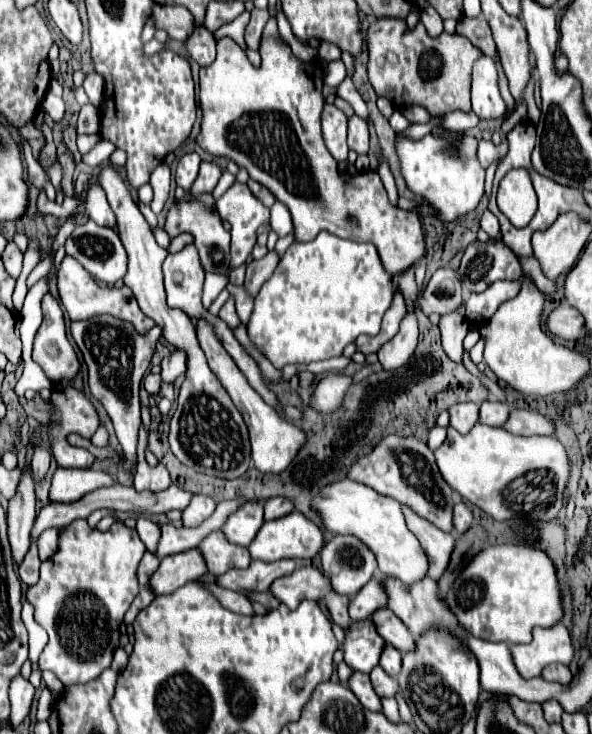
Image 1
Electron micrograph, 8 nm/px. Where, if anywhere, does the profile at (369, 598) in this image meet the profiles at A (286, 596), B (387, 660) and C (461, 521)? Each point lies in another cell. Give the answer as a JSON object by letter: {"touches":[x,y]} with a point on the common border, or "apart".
{"A":{"touches":[348,610]},"B":"apart","C":"apart"}

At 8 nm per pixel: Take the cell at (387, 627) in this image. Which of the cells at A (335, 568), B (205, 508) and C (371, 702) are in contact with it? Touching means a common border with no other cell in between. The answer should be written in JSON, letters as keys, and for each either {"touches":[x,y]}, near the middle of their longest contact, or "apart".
{"A":"apart","B":"apart","C":"apart"}

